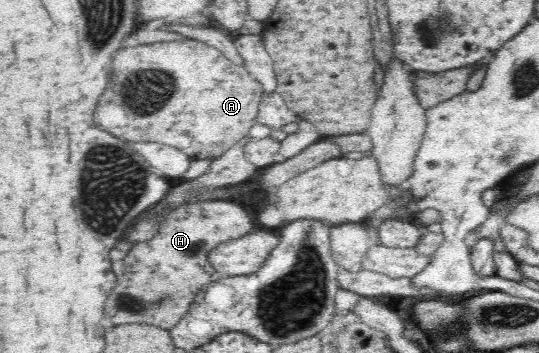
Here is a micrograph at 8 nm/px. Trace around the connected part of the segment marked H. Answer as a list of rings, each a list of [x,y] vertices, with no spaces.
[[[230,201],[180,206],[166,216],[150,240],[135,243],[123,258],[126,272],[119,278],[114,292],[110,293],[105,316],[113,326],[144,323],[170,330],[190,310],[199,291],[224,277],[211,265],[209,252],[219,244],[256,229],[250,214]]]

